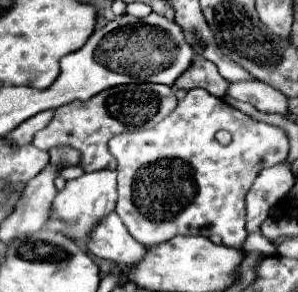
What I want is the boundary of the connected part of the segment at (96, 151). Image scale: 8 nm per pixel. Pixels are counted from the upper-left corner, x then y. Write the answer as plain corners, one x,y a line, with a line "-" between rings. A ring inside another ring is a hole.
151,84
115,86
93,96
89,102
71,102
67,104
67,110
55,110
53,120
35,134
33,144
41,150
49,150
59,144
69,144
77,148
81,152
81,168
85,172
95,172
103,168
115,170
117,162
107,150
109,138
137,128
151,128
161,122
171,110
175,110
175,106
177,98
173,90
165,84
153,84
153,88

